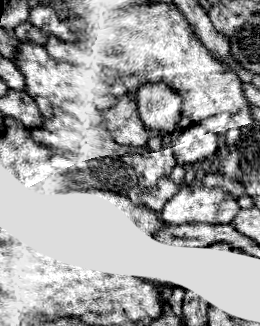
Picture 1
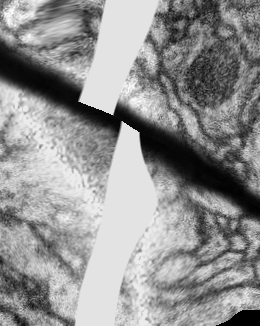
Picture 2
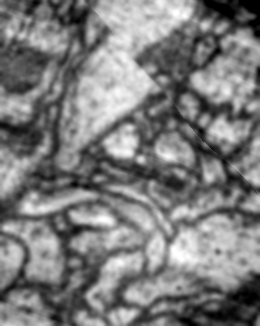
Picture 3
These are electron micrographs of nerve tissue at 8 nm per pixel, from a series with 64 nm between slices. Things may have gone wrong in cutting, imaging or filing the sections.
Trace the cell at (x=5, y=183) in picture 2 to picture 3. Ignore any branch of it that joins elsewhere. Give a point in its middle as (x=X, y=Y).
(x=228, y=251)

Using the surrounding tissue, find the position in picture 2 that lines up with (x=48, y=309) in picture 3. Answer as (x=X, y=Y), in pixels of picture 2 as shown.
(x=255, y=245)

